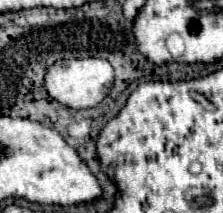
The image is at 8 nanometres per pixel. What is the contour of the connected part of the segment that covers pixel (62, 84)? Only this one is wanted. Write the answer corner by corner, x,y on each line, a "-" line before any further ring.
60,59
48,67
44,75
44,87
52,99
72,109
96,107
112,89
114,71
106,59

